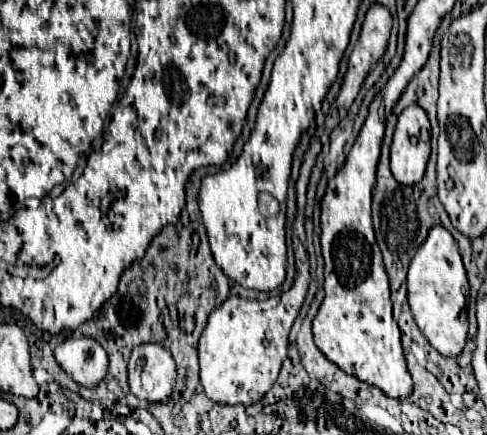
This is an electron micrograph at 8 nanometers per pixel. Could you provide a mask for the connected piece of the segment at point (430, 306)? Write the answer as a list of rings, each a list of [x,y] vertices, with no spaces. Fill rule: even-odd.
[[[436,224],[430,228],[428,238],[410,262],[408,302],[418,328],[428,338],[428,342],[444,356],[458,356],[466,344],[466,290],[468,280],[458,252],[458,244],[442,224]]]

